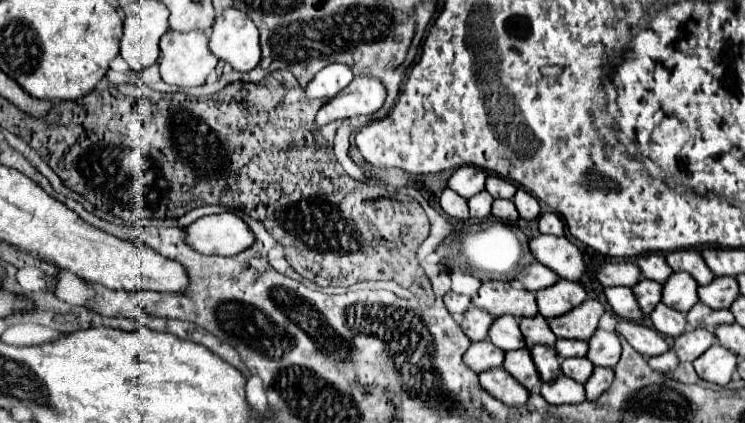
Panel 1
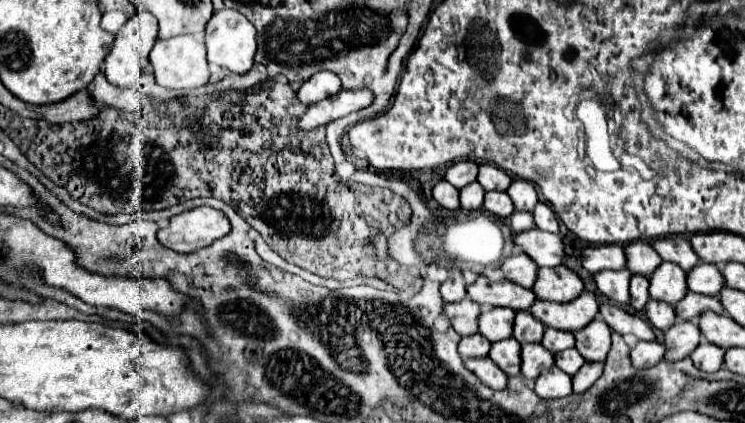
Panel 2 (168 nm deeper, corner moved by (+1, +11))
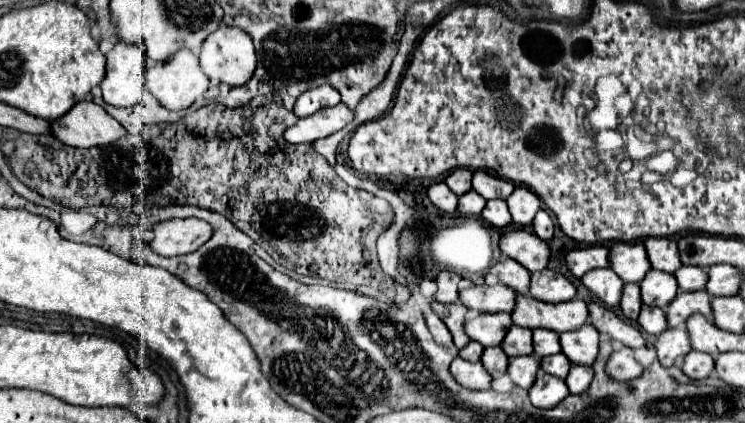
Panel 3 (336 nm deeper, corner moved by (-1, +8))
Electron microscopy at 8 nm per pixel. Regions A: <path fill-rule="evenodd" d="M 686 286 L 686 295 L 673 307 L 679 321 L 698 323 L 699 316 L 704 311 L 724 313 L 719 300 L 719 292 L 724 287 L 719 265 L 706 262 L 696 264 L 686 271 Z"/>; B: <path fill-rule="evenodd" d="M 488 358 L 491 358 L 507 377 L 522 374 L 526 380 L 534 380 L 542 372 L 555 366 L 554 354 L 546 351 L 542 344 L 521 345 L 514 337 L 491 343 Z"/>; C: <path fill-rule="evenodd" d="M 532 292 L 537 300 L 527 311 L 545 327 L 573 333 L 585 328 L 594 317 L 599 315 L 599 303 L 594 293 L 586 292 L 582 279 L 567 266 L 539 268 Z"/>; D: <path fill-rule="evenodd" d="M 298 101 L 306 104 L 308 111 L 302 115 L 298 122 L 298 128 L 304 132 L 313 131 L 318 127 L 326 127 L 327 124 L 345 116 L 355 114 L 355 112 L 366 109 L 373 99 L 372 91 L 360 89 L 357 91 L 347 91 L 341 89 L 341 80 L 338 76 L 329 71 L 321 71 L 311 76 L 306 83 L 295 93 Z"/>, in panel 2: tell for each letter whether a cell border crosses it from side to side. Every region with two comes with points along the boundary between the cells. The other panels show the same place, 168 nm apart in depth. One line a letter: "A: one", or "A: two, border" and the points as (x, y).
A: two, border (688, 291), (703, 293), (718, 295)
B: two, border (521, 345), (518, 352), (521, 362), (519, 367), (520, 373)
C: two, border (584, 291), (570, 301), (537, 300)
D: two, border (340, 88), (336, 95), (321, 99), (309, 107)

